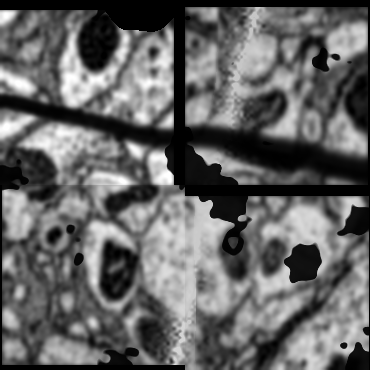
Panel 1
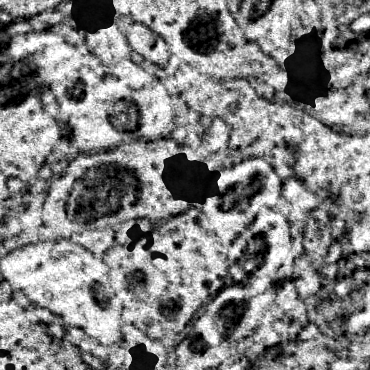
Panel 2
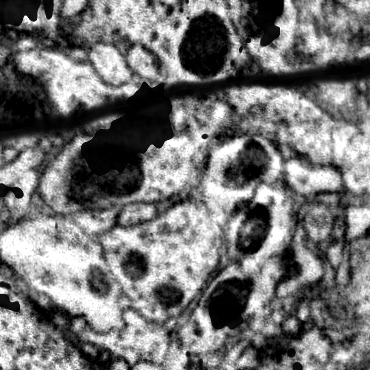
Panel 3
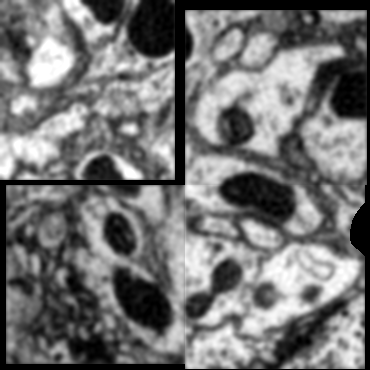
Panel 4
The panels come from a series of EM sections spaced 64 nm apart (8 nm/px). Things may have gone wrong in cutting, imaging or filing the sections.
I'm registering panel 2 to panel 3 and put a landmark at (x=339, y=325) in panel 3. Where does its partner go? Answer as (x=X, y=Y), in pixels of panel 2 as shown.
(x=340, y=335)

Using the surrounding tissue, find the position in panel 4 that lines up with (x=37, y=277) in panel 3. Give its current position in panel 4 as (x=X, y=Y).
(x=325, y=293)

